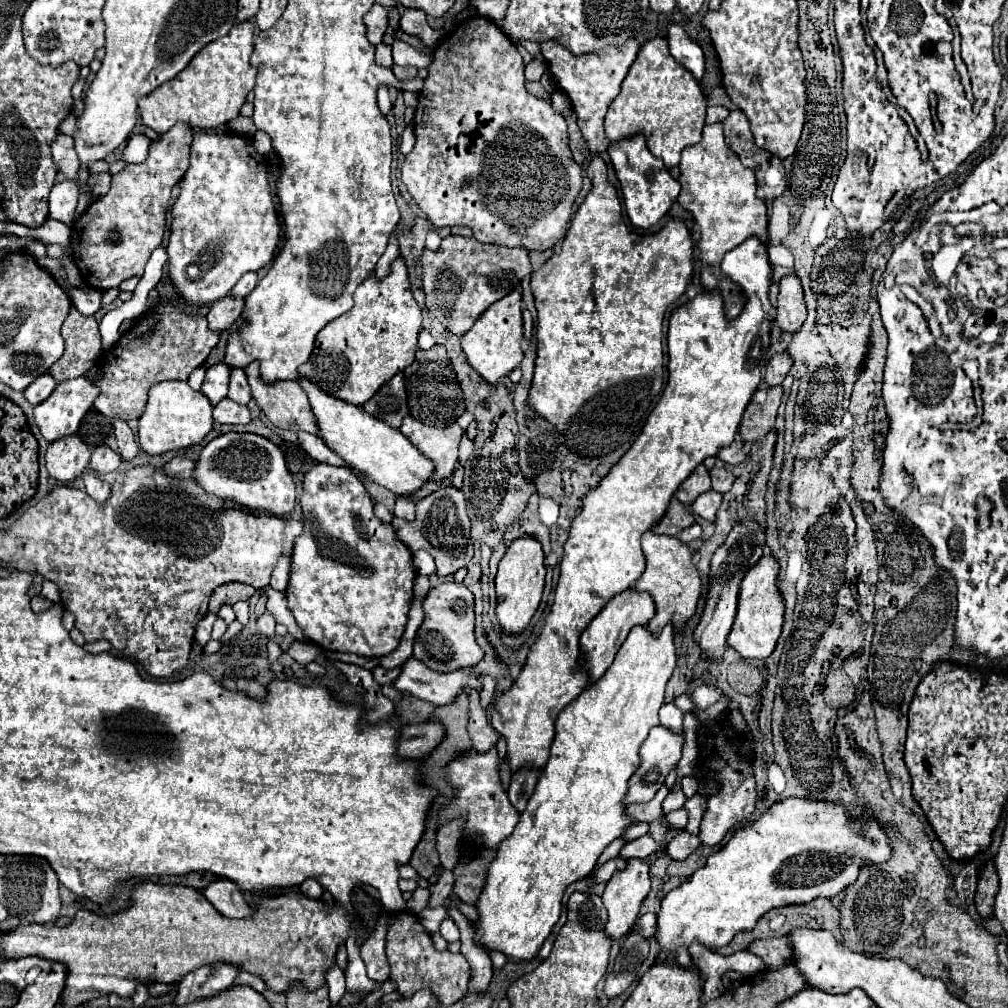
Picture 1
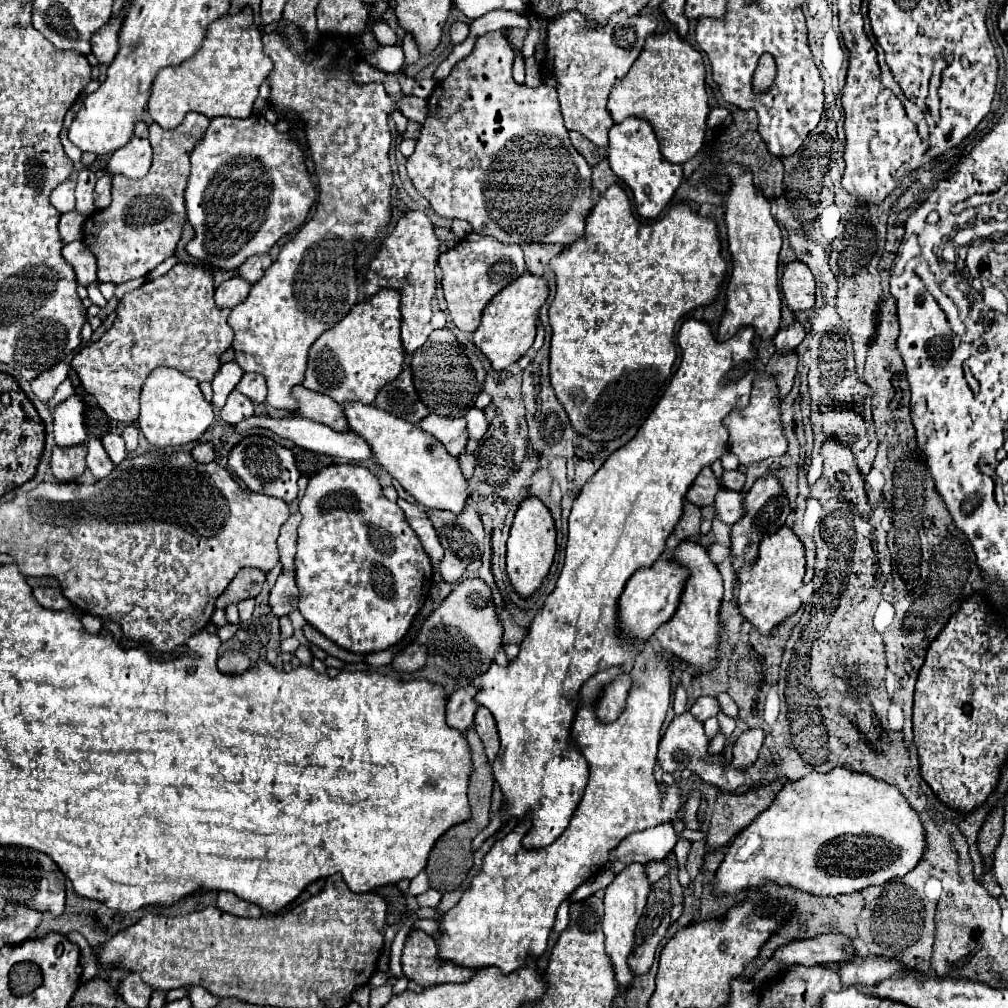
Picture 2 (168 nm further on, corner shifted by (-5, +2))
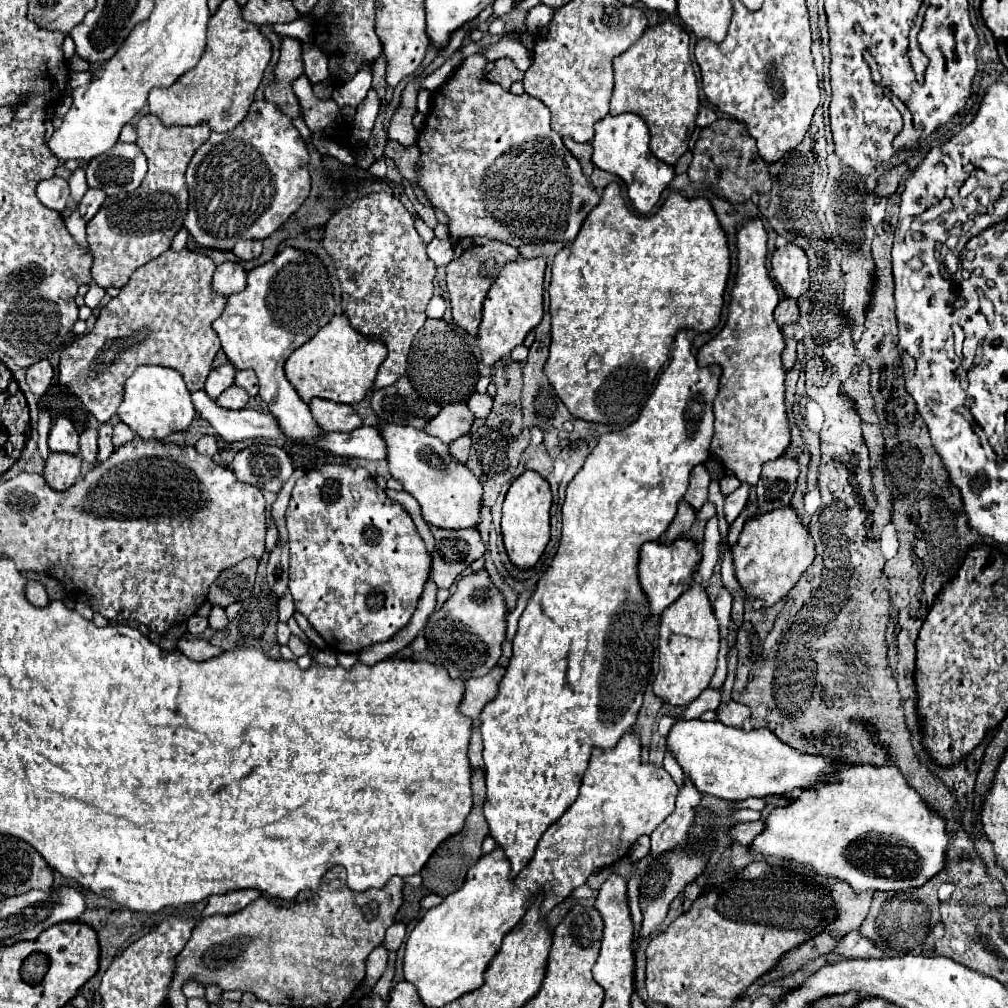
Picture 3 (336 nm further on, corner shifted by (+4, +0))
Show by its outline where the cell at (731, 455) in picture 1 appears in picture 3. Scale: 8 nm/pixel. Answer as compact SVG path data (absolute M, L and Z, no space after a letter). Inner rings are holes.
M759 217L755 219L743 219L737 223L737 277L735 277L735 285L731 289L731 299L729 299L729 317L725 327L709 341L705 343L699 353L697 359L701 365L713 365L719 363L723 367L723 377L721 377L721 387L719 387L719 395L713 403L713 411L715 411L715 435L713 435L713 443L711 443L711 455L717 457L717 461L723 463L725 469L731 469L735 473L735 477L741 483L751 483L757 485L759 473L761 473L761 465L767 461L773 461L777 457L783 455L783 451L789 445L789 421L785 415L785 371L781 367L781 351L783 351L783 335L781 329L777 327L775 319L773 319L773 311L779 303L779 293L767 273L767 231L761 223Z

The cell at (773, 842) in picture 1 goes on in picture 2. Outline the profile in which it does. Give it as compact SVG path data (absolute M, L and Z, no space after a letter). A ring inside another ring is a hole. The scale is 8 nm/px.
M834 767L826 775L812 771L800 781L786 783L776 801L736 835L712 885L718 893L740 893L748 887L764 885L770 879L780 885L794 885L796 889L812 895L842 895L904 877L924 859L924 853L924 825L898 787L882 779L874 779L868 773Z

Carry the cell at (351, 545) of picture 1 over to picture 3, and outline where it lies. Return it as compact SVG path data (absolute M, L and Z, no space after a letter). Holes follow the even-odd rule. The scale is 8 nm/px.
M323 465L321 469L313 469L307 475L303 475L295 483L293 493L291 493L291 501L289 501L289 509L287 509L287 531L289 531L289 549L291 549L289 591L295 601L295 611L299 611L301 615L305 615L309 619L313 629L327 641L327 645L331 649L335 649L337 653L359 653L361 649L365 649L369 645L389 641L401 627L405 627L409 623L411 615L415 613L417 601L423 593L423 583L427 581L427 577L431 573L431 559L425 551L423 539L419 537L411 517L405 513L405 509L397 501L391 501L385 495L385 491L375 483L375 479L371 477L371 473L367 469L363 469L363 467L351 469L349 465Z

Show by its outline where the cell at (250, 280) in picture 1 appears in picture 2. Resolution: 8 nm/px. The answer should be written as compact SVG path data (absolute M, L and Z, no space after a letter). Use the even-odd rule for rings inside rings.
M260 253L256 257L250 257L240 265L240 269L238 269L240 277L244 277L248 283L254 283L262 277L262 273L270 267L270 263L272 263L270 253Z

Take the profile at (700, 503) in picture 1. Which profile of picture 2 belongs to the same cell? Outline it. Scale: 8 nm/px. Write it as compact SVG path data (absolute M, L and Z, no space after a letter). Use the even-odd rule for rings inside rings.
M720 489L714 499L714 509L716 509L716 517L720 521L734 525L734 521L738 521L742 517L742 513L746 513L744 495L736 493L736 491Z

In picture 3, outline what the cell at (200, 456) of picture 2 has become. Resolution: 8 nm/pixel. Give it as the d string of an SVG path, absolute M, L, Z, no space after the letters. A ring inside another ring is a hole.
M205 435L205 437L201 437L201 439L195 443L195 449L197 449L201 455L205 455L205 457L213 457L213 455L217 453L217 441L215 441L215 437Z

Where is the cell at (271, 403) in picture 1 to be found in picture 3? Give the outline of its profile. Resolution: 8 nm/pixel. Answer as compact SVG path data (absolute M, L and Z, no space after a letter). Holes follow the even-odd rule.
M313 399L309 403L309 411L313 415L313 419L317 421L317 425L323 431L341 431L341 433L349 433L355 427L361 427L363 421L357 415L351 405L337 405L333 401L325 401L325 399Z

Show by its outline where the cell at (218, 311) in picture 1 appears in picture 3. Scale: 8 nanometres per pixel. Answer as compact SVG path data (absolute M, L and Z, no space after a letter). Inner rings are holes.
M223 263L215 269L215 275L213 275L213 291L223 295L223 297L229 297L233 293L241 293L245 289L245 271L241 265L237 263Z

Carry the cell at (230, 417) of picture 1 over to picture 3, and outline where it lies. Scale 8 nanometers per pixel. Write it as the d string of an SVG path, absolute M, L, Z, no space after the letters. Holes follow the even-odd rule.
M231 385L227 391L221 393L221 397L217 397L217 405L223 407L223 409L233 409L233 411L239 411L247 405L249 401L249 395L245 389L239 389L235 385Z

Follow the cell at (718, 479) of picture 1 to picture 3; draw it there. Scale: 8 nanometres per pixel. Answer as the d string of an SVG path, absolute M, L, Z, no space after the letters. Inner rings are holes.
M723 475L723 477L721 477L721 481L719 481L719 485L721 485L721 493L723 493L723 495L729 495L729 493L733 493L733 491L741 485L741 481L739 481L737 477Z

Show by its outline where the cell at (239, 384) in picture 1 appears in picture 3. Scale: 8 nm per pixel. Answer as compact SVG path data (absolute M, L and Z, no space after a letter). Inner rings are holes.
M237 371L235 375L235 385L245 389L251 397L255 397L259 393L259 387L257 387L257 375L253 371Z

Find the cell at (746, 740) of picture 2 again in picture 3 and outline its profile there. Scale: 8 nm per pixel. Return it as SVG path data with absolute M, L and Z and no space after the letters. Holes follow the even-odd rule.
M729 701L729 705L719 713L719 721L723 721L729 727L733 725L735 729L743 729L745 723L749 721L749 709L747 709L747 705Z

